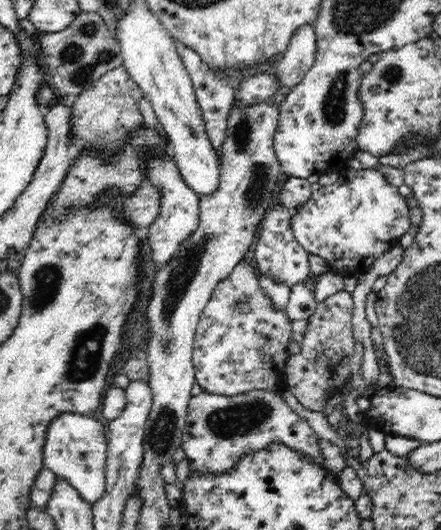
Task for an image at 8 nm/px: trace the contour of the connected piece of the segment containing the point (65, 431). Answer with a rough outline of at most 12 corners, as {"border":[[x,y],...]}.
{"border":[[64,413],[48,427],[43,464],[96,506],[107,432]]}

